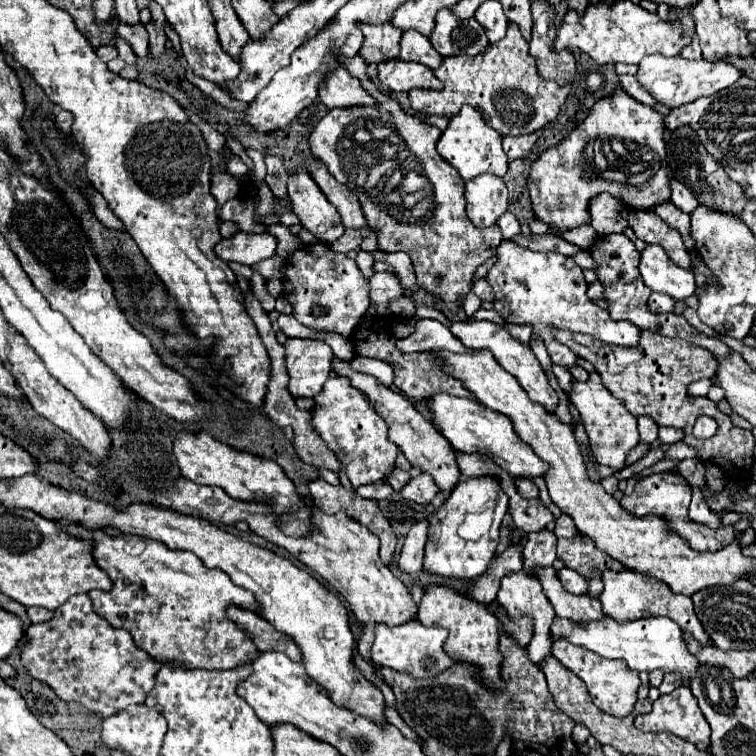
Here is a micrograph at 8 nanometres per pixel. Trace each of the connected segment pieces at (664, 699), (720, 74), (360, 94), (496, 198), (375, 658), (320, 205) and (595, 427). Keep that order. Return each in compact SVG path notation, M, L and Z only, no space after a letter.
M682 685L670 695L660 695L654 701L654 709L648 715L636 717L636 727L640 731L672 731L682 739L704 751L710 743L710 727L704 719L696 697Z
M648 55L642 59L642 63L638 65L638 73L636 79L644 85L644 89L662 105L674 109L686 103L696 101L698 97L710 97L726 87L730 87L732 83L736 83L744 73L738 71L734 65L726 63L726 61L716 61L710 63L706 59L700 61L688 61L684 57L662 57L662 55Z
M334 69L328 73L318 95L328 109L374 103L374 99L360 87L360 81L354 79L346 69Z
M482 173L464 185L466 189L466 215L476 227L490 227L506 213L508 191L500 177Z
M410 621L398 627L388 627L380 623L380 627L376 629L374 645L370 649L370 659L376 665L390 667L400 673L410 673L416 677L432 677L454 665L454 661L444 653L444 647L442 647L446 637L448 637L448 631L422 627L420 621Z
M296 169L288 177L288 195L292 199L292 211L316 239L334 243L344 233L336 207L328 203L324 193L304 169Z
M590 373L588 381L572 381L572 391L568 393L570 403L578 409L582 417L582 425L588 433L590 449L600 465L608 465L614 471L624 469L624 461L628 451L640 441L636 417L624 407L620 399L616 399L600 381L598 373Z

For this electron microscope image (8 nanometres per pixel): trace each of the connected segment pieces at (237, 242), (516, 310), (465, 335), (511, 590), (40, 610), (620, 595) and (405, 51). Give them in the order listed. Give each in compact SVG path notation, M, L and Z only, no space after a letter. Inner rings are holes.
M234 233L228 239L220 239L220 243L214 247L214 253L226 263L236 261L242 265L254 265L272 257L276 251L276 243L278 241L270 233Z
M504 239L498 247L498 261L488 273L488 283L494 289L494 309L506 319L518 325L532 325L536 335L544 337L546 349L554 363L562 367L576 365L576 355L570 347L558 343L554 333L558 329L578 331L596 335L596 339L604 339L612 345L636 347L640 341L640 329L632 327L632 323L616 323L610 319L608 311L594 305L586 295L586 281L582 277L582 269L566 255L560 253L536 253L524 249L510 239Z
M454 321L450 325L450 331L454 337L458 337L466 347L470 349L488 349L494 353L496 361L510 373L518 379L518 383L522 385L522 389L528 393L528 397L534 401L534 403L540 403L546 407L546 411L556 411L556 405L558 405L558 395L554 393L554 389L548 385L548 379L538 363L538 359L534 357L532 349L524 343L520 343L516 337L512 337L502 325L496 325L496 323L490 323L490 321L468 321L468 323L458 323Z
M516 571L516 573L508 573L504 575L504 579L500 581L500 589L498 589L498 603L512 615L512 617L520 617L520 615L532 615L534 619L534 637L532 643L528 645L526 653L532 659L532 663L540 663L542 659L546 659L550 655L550 625L554 619L554 609L550 605L550 601L546 599L546 595L542 593L540 581L534 575L528 575L524 571Z
M32 607L28 609L28 617L32 619L32 623L40 623L40 621L46 621L46 619L52 619L52 611L50 609L44 609L44 607Z
M604 571L602 583L604 583L604 591L600 593L598 599L602 603L604 615L610 615L618 621L636 621L642 617L664 615L664 617L670 617L672 621L676 621L684 631L690 631L694 635L694 639L700 641L702 645L710 645L708 635L704 635L704 629L700 627L700 621L694 613L692 599L686 595L672 593L672 589L666 583L660 583L658 579L650 579L646 575L636 575L632 571L618 571L618 573Z
M404 31L399 45L398 59L401 61L414 61L426 67L440 67L442 63L442 55L428 43L428 37L418 31Z

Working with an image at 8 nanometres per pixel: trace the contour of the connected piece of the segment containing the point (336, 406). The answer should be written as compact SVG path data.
M330 375L322 391L314 397L312 425L320 433L320 437L326 441L328 449L332 449L338 461L346 467L348 479L354 489L360 485L386 479L392 473L398 447L388 441L388 427L384 419L380 419L376 411L372 411L372 405L366 403L360 391L356 391L354 387L348 387L348 379Z

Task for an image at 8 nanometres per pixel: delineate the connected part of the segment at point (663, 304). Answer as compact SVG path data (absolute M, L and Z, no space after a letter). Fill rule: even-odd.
M652 293L650 295L650 311L656 311L656 313L668 313L668 311L674 311L674 303L676 299L672 299L670 295L664 295L664 293Z

